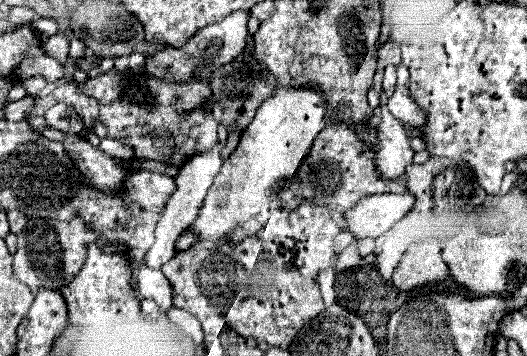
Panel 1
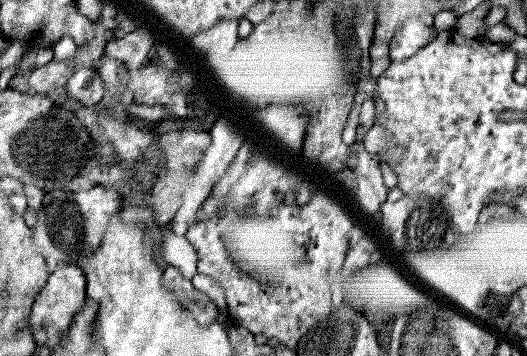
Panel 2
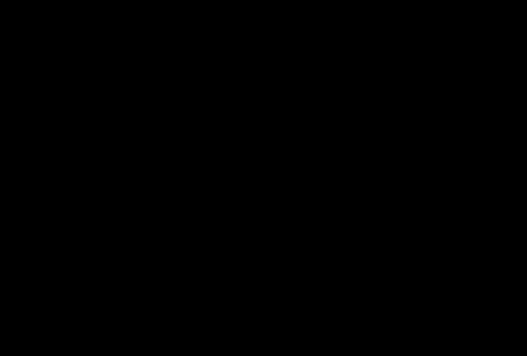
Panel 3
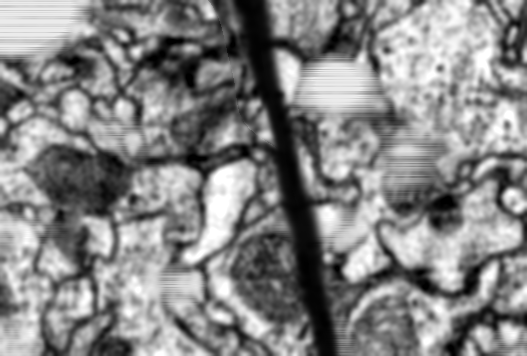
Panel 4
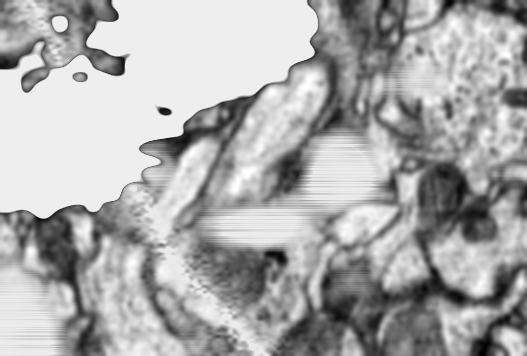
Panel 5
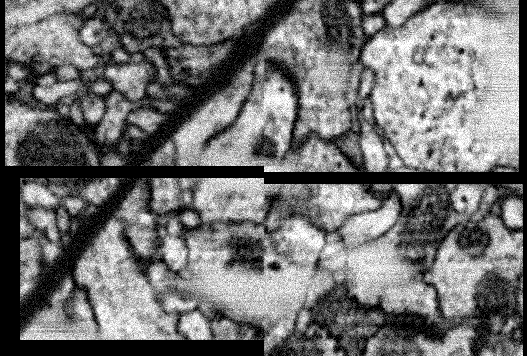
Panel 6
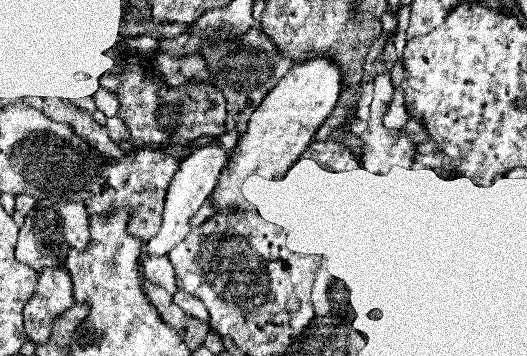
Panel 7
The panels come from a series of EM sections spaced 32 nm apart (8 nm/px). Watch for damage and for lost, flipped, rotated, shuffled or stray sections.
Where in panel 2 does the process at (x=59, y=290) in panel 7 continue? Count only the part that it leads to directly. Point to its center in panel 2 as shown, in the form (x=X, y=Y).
(x=63, y=297)

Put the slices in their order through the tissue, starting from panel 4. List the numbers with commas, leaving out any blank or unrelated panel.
4, 7, 5, 1, 2, 6

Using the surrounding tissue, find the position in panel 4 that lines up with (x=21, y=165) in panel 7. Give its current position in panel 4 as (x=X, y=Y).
(x=40, y=179)

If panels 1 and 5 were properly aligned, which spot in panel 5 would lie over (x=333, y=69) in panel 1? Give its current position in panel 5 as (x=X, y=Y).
(x=335, y=47)

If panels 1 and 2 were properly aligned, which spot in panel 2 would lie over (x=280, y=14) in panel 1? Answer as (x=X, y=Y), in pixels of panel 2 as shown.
(x=274, y=14)

